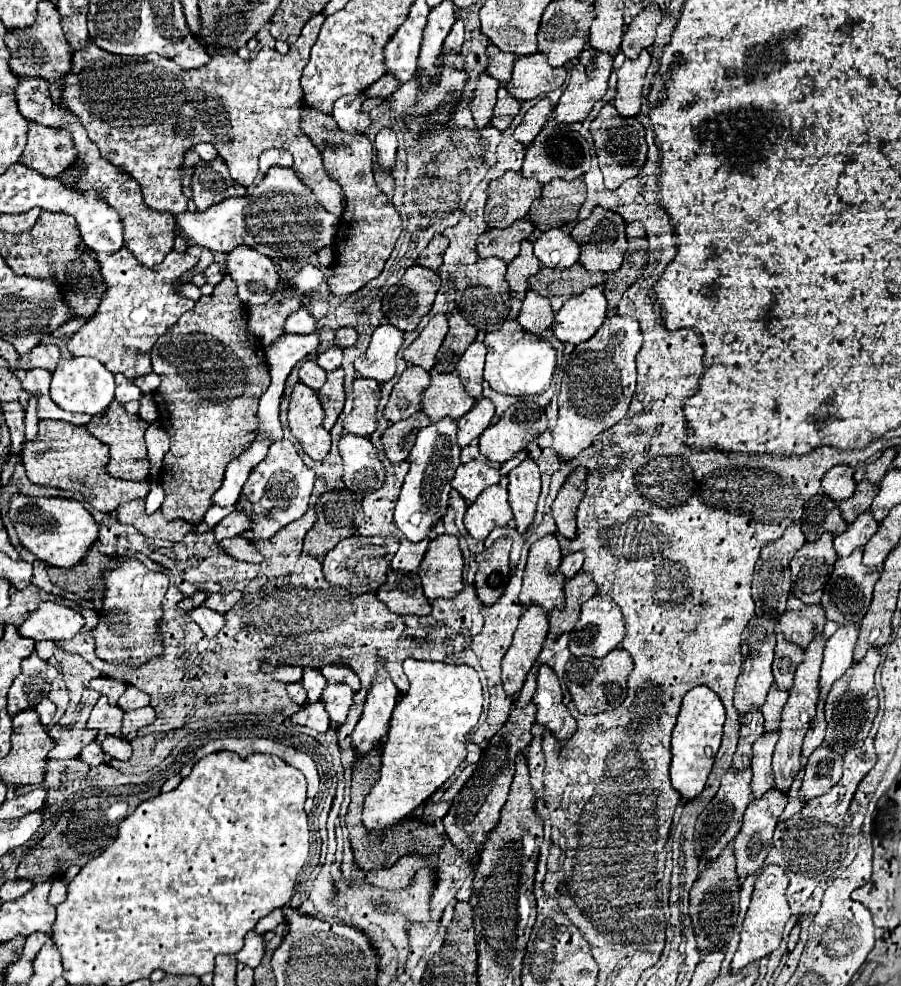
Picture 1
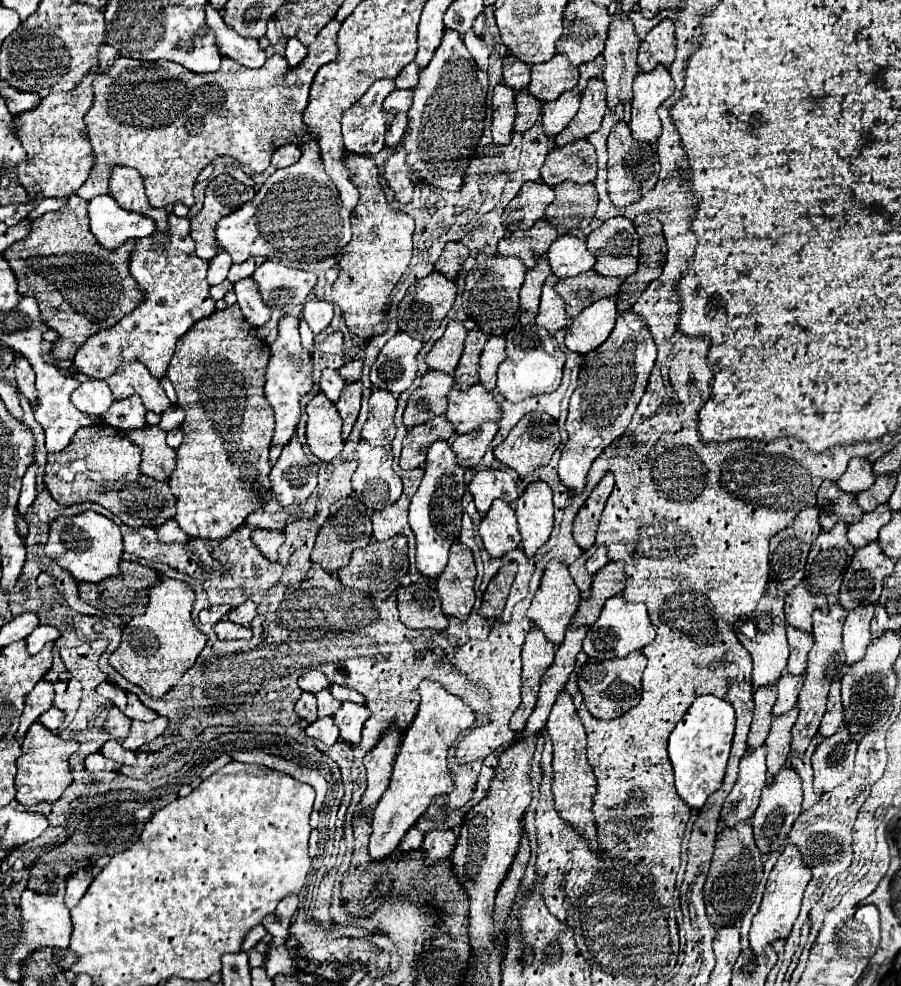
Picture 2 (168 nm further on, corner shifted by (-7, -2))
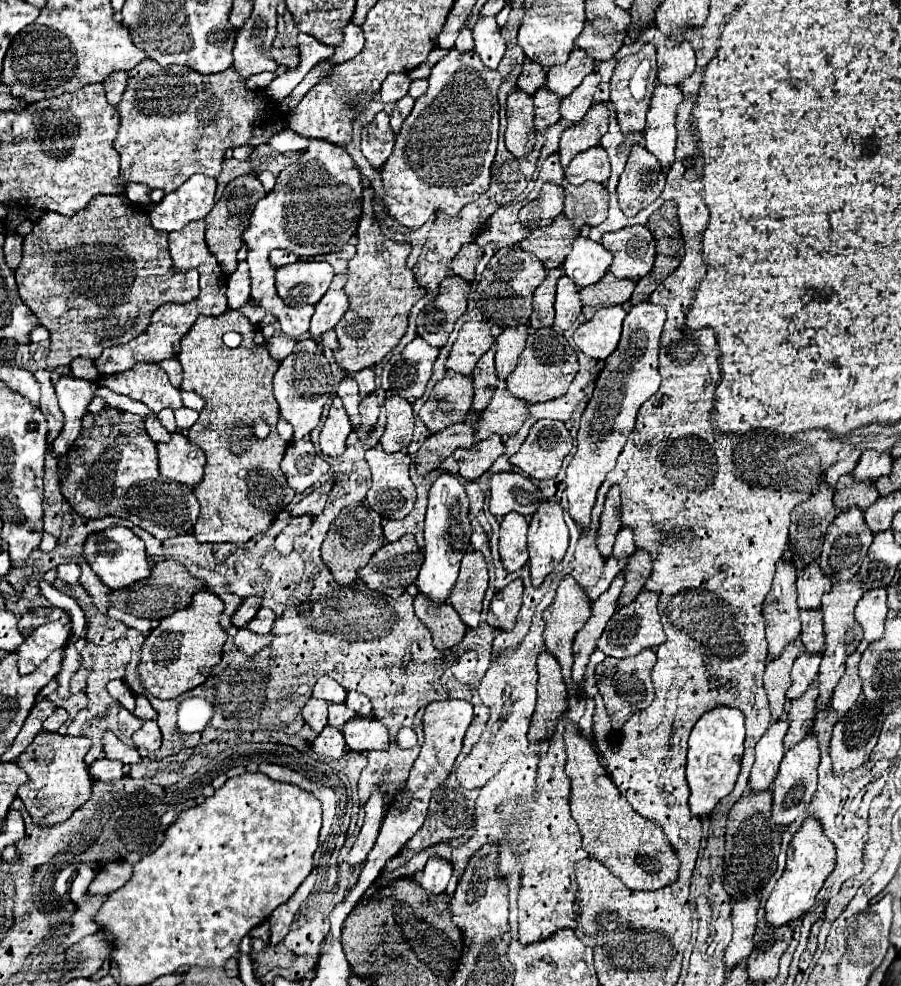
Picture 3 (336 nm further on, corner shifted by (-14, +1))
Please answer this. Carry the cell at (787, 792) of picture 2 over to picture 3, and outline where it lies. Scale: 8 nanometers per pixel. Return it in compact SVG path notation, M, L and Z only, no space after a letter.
M808 735L806 739L802 739L798 745L794 745L794 749L786 751L778 777L774 781L774 805L772 805L772 821L776 825L790 825L796 817L804 815L810 799L816 791L816 771L818 771L818 763L820 763L820 749L818 749L818 739L816 735Z

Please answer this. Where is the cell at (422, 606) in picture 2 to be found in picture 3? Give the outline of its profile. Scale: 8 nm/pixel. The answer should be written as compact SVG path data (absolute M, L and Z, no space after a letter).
M416 595L414 599L414 611L420 617L420 621L430 629L432 643L438 651L446 651L454 645L458 645L466 635L466 625L454 611L450 603L446 605L430 605L426 597Z

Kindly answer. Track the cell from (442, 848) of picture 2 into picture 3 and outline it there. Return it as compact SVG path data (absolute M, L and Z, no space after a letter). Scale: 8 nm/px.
M432 857L420 877L420 887L424 887L428 895L446 893L450 877L452 877L452 865L440 857Z

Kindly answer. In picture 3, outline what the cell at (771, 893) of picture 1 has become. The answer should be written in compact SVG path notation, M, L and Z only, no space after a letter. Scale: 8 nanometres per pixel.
M808 815L790 841L786 869L766 901L766 919L772 925L786 925L786 921L802 917L814 905L816 895L822 889L826 877L834 871L834 859L836 859L834 843L824 835L818 817Z

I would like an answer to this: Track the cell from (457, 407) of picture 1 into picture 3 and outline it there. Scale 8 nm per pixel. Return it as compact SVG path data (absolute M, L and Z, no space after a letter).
M498 387L482 417L476 417L476 439L488 439L490 435L510 437L520 431L528 419L528 403L514 397L506 387Z

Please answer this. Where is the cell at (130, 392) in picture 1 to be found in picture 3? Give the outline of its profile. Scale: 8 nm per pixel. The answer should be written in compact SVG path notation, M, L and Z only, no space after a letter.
M154 415L146 417L146 431L154 443L168 443L170 441L170 433L160 425L160 421L154 419Z

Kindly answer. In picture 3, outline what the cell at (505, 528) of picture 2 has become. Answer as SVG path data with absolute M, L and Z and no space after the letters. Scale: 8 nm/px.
M508 513L500 523L500 557L508 573L522 569L528 561L526 549L528 521L520 513Z

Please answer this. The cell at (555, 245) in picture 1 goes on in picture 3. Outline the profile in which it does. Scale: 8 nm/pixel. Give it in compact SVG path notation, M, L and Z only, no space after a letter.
M578 237L564 261L564 271L578 287L588 287L598 283L606 275L610 265L612 255L608 253L608 249L592 239Z

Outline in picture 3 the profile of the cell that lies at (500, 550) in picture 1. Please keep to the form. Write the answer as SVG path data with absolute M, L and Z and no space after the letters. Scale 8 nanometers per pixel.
M514 579L494 595L488 609L488 625L502 631L512 631L516 625L520 605L522 605L522 581Z

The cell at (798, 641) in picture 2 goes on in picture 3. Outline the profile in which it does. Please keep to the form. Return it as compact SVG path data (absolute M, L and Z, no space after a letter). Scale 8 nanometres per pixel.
M814 609L814 611L800 611L800 619L802 619L802 635L800 635L800 643L806 651L814 653L814 651L822 651L824 649L824 623L822 623L822 611Z

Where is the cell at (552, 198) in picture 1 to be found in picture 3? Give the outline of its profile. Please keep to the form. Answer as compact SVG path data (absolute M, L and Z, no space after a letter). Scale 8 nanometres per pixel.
M582 183L566 185L564 215L574 221L574 225L600 225L608 217L608 191L602 183Z

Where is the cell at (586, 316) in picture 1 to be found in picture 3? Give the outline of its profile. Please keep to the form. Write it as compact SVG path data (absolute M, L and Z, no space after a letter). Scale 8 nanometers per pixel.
M620 305L600 309L590 321L574 331L574 343L584 355L606 361L618 347L624 317L626 311Z

